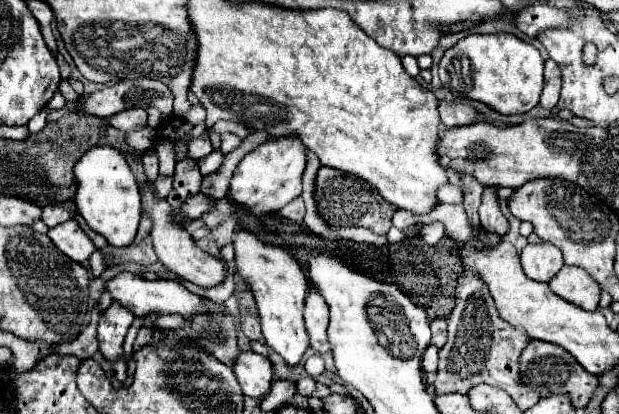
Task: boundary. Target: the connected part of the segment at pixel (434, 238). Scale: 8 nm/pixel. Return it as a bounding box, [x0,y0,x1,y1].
[420,222,444,244]

